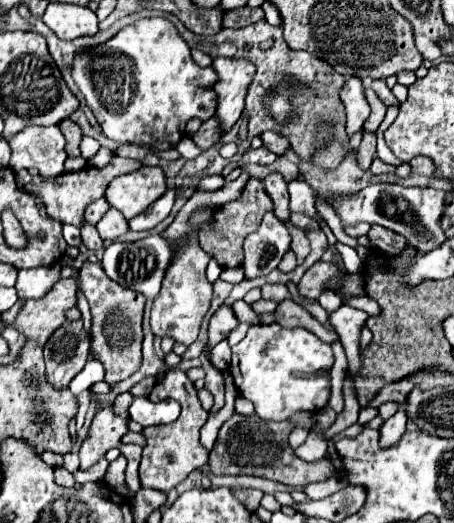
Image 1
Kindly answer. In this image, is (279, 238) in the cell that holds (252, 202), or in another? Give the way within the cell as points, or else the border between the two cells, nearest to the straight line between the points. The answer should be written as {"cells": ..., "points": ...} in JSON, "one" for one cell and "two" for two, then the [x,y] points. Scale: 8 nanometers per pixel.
{"cells":"two","points":[[243,266],[245,260],[243,243],[246,236],[256,232],[260,227],[263,217],[268,212],[274,211]]}

